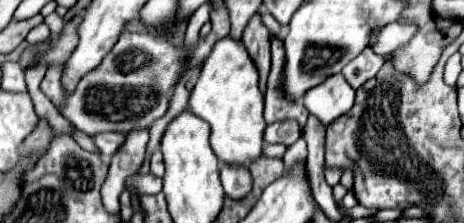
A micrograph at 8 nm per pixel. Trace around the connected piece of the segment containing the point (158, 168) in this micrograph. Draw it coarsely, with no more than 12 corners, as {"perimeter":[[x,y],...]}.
{"perimeter":[[154,151],[150,159],[152,175],[164,175],[162,151]]}

